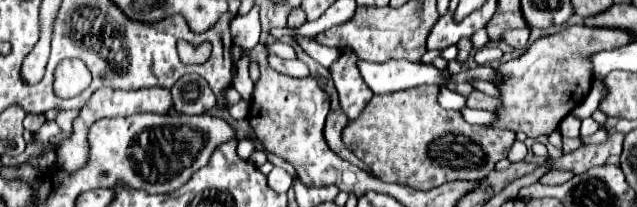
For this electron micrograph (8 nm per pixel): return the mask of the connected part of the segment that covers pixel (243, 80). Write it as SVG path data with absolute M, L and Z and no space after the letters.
M242 58L236 62L236 76L234 76L234 88L238 90L238 94L250 104L252 102L252 90L254 90L254 82L248 76L248 60Z

